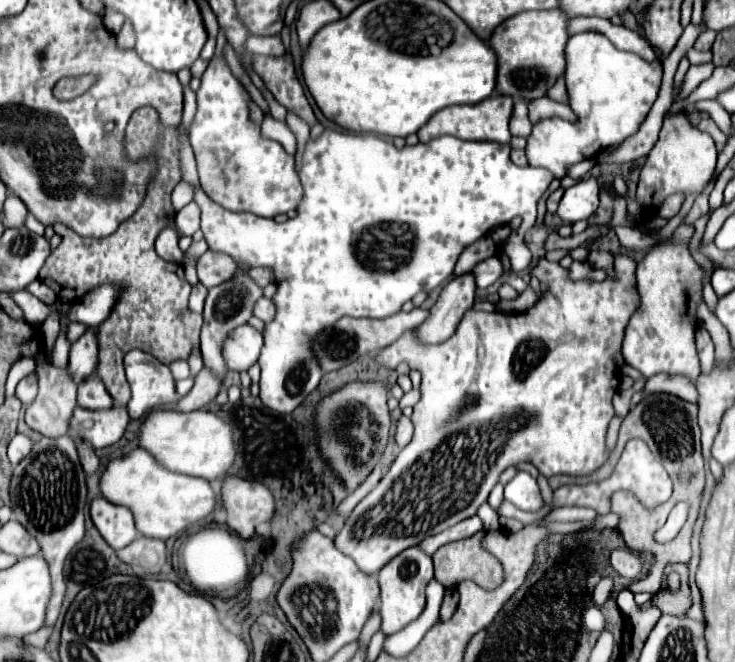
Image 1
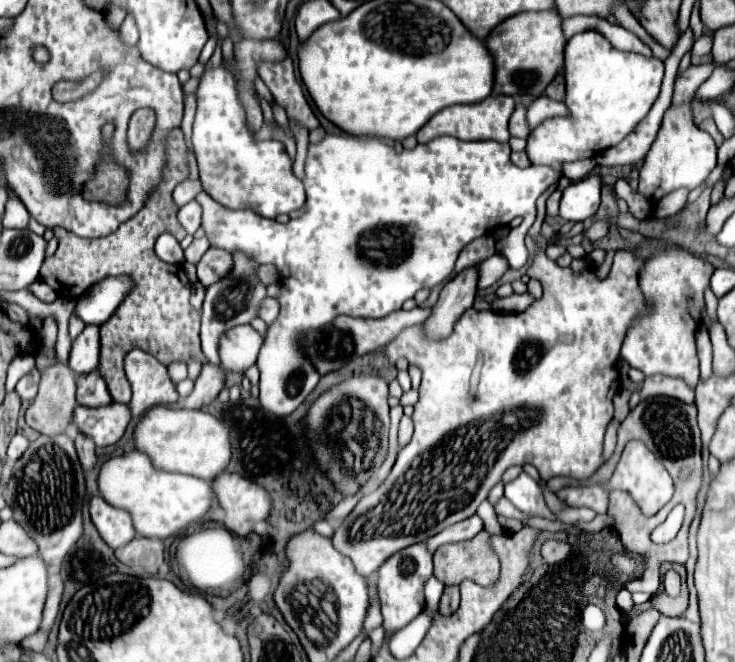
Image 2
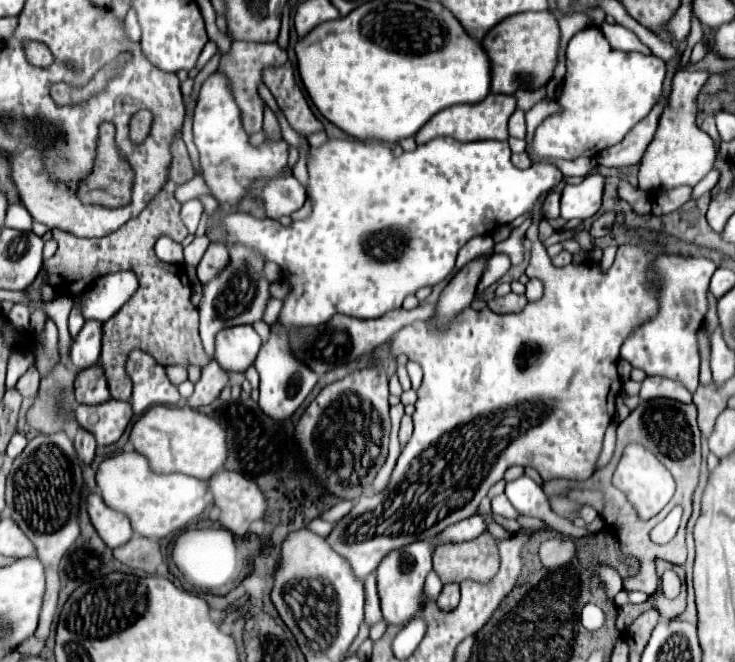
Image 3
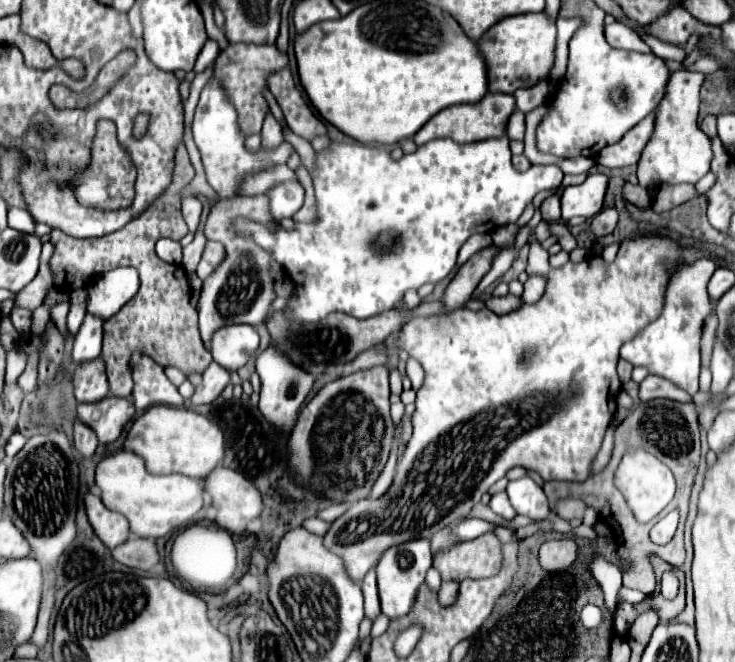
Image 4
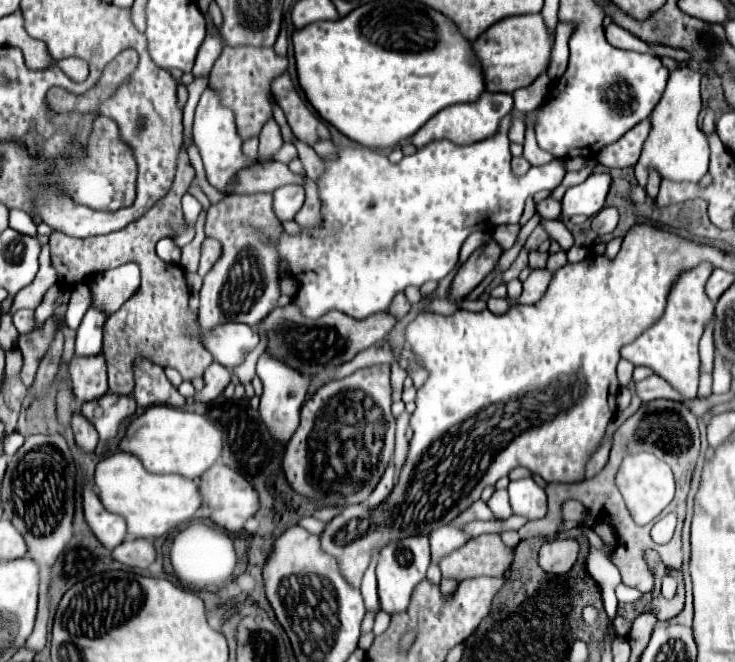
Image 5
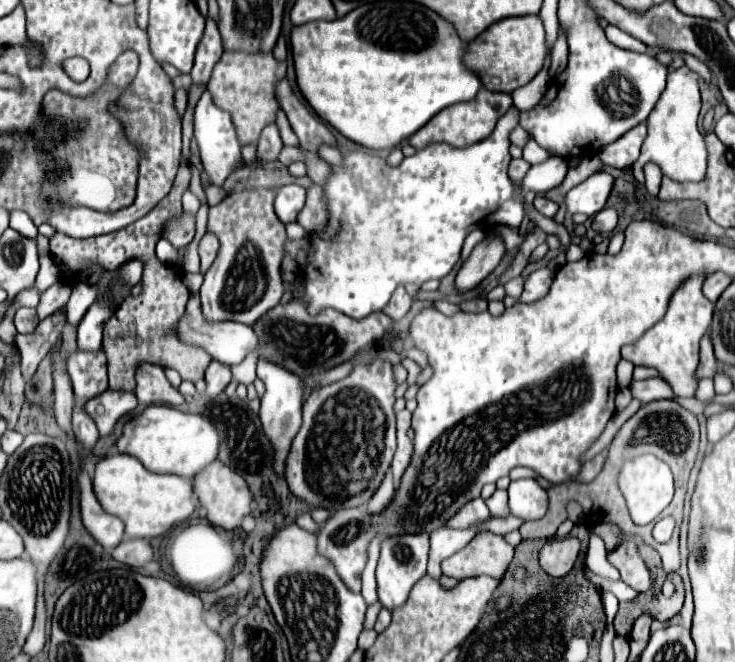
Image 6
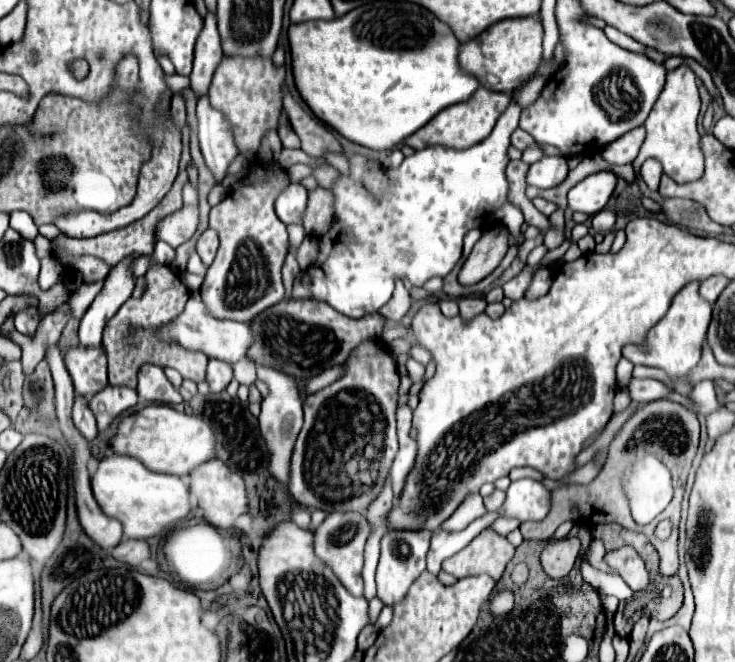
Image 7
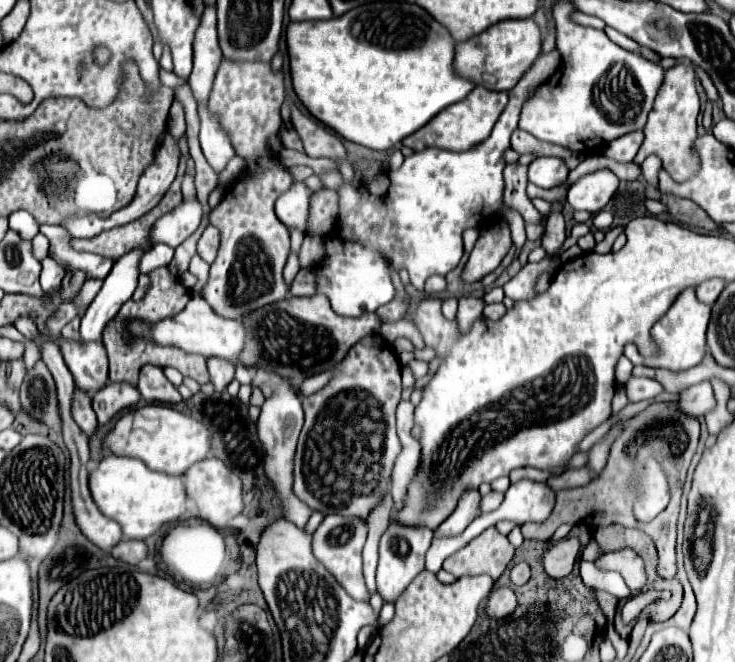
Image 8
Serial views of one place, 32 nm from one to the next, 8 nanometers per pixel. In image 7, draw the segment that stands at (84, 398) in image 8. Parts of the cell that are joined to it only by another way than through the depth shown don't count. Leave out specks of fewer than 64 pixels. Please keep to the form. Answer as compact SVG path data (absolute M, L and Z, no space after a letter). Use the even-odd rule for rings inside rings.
M76 396L74 410L72 410L72 418L74 418L76 428L84 434L84 438L88 442L92 442L96 438L96 434L98 434L98 428L96 428L96 418L92 416L92 412L88 408L88 398Z

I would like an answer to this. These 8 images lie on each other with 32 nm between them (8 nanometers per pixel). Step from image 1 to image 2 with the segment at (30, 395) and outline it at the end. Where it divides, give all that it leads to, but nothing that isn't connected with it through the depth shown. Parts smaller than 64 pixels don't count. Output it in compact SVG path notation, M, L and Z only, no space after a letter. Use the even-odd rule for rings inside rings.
M32 368L26 376L20 378L20 382L16 384L16 392L20 394L22 400L34 400L36 392L38 392L38 382L40 382L40 372L36 368Z

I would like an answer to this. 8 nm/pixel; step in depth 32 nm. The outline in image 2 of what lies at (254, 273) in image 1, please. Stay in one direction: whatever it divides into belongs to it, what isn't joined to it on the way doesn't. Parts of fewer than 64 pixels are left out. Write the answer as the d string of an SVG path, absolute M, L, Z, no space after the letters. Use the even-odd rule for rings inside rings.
M264 264L260 266L258 270L258 276L264 284L272 284L272 282L278 282L278 272L276 272L276 266L270 266L270 264Z

